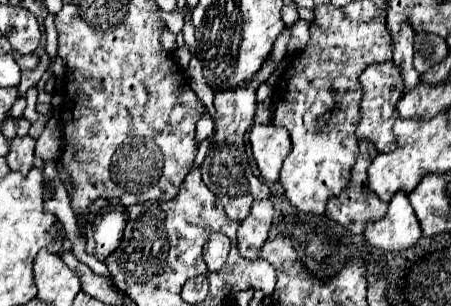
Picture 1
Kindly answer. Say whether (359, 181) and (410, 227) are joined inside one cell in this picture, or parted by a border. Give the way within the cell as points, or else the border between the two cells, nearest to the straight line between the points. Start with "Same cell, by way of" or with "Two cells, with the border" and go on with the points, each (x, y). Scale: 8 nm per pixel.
Two cells, with the border (363, 235), (365, 227), (371, 221), (375, 222), (381, 220), (386, 215), (386, 212), (389, 208), (389, 203)

